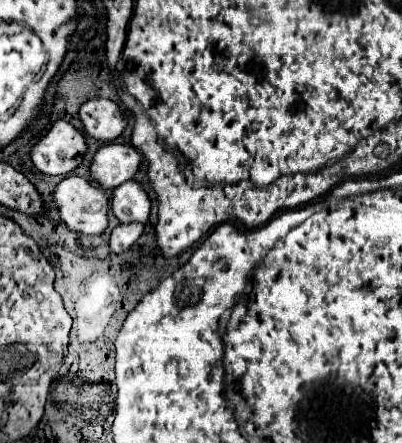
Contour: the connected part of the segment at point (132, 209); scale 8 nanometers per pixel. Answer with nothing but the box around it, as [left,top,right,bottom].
[111,182,151,222]

